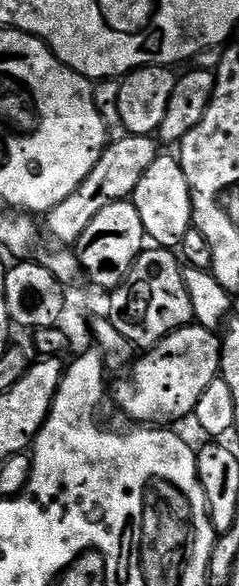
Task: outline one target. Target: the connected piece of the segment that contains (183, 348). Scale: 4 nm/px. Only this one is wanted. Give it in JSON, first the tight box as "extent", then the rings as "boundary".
{"extent":[112,324,222,424],"boundary":[[[197,324],[181,326],[147,349],[143,353],[146,355],[129,367],[130,375],[119,384],[115,394],[113,391],[112,398],[138,424],[166,424],[169,418],[189,419],[208,384],[220,376],[221,351],[222,339],[215,331]]]}

